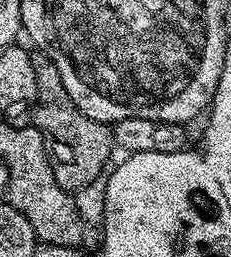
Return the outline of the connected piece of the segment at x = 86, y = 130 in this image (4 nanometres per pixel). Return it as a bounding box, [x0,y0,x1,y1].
[31,52,115,192]

